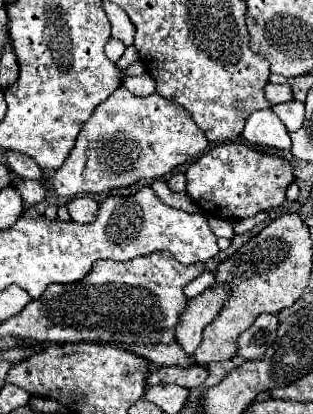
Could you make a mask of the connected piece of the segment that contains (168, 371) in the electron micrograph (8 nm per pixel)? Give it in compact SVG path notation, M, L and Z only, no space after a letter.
M192 364L188 368L180 368L180 366L164 366L164 368L154 368L150 372L150 376L146 378L146 388L156 386L156 384L178 384L184 388L198 388L204 384L204 380L208 378L208 370L206 366L200 364Z

